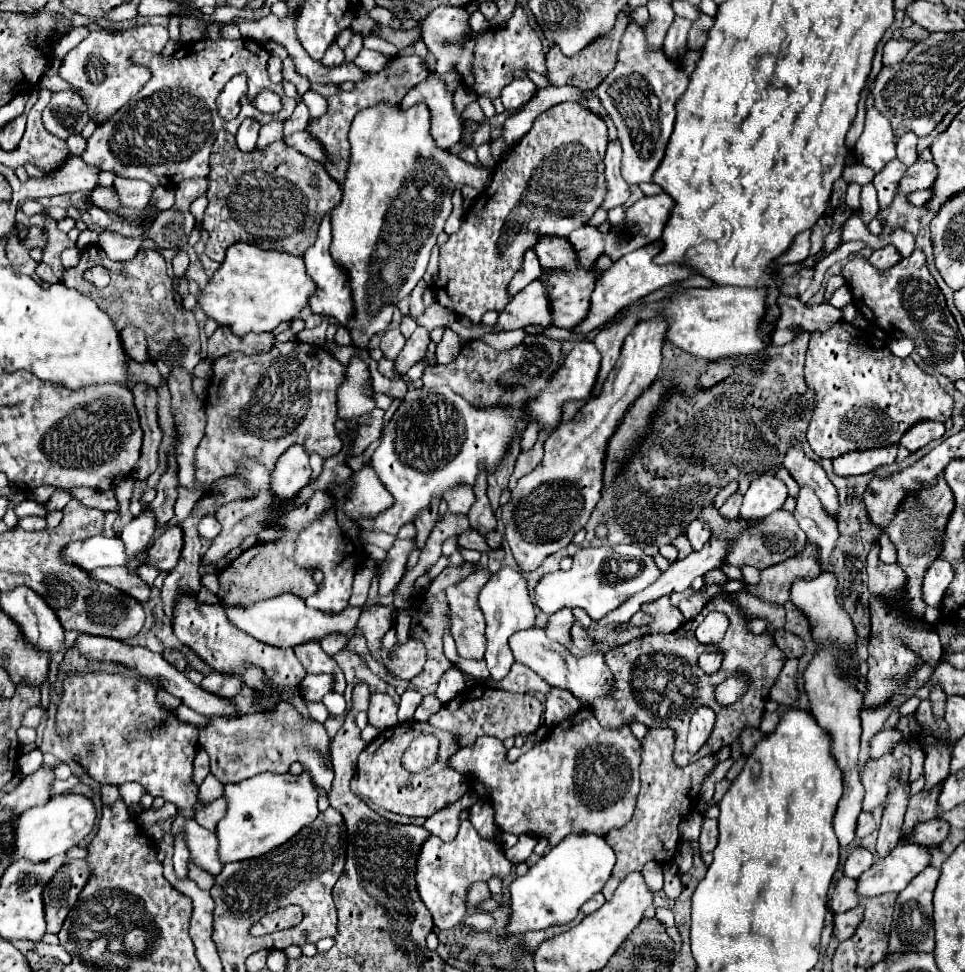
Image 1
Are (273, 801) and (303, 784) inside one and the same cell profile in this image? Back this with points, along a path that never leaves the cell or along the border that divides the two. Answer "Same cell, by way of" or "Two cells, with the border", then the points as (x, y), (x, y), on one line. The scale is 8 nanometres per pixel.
Same cell, by way of (281, 791)

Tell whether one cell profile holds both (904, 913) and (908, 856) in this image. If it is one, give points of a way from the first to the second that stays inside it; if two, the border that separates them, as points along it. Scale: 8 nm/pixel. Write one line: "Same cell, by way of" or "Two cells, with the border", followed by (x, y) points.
Two cells, with the border (898, 895), (909, 886), (917, 874), (920, 874), (930, 865)

